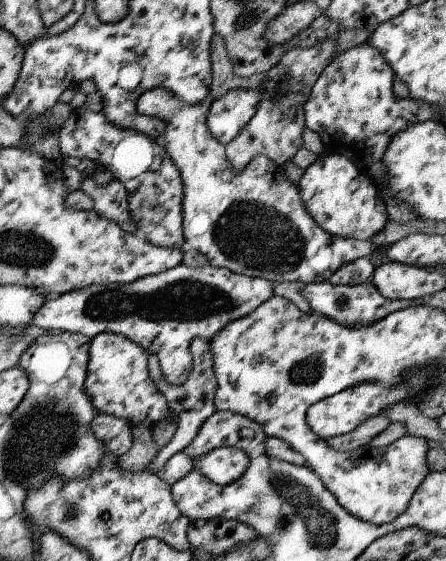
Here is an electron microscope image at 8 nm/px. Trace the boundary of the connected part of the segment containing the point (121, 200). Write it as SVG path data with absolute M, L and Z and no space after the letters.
M86 177L80 189L93 199L93 209L99 216L119 224L123 231L137 233L128 210L130 197L122 182L113 180L106 186L98 186L93 177Z

